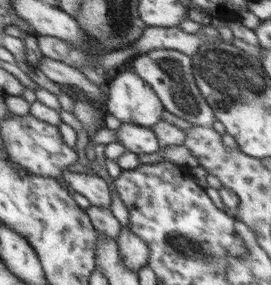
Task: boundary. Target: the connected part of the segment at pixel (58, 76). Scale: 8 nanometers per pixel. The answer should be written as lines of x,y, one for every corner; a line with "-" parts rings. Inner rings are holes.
42,57
38,63
38,69
55,84
76,86
88,96
90,101
94,101
100,106
106,105
107,92
98,89
92,81
83,76
74,66
71,67
66,63

